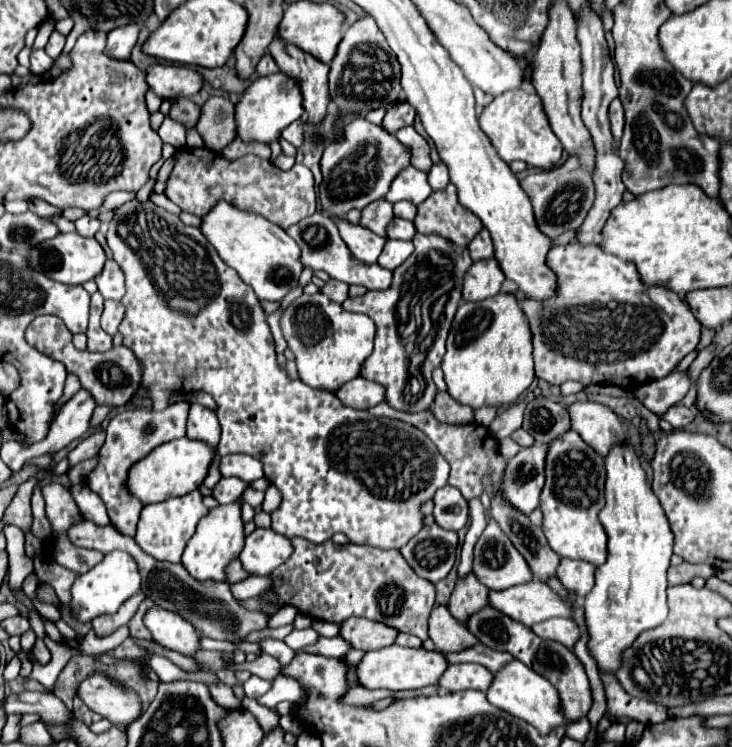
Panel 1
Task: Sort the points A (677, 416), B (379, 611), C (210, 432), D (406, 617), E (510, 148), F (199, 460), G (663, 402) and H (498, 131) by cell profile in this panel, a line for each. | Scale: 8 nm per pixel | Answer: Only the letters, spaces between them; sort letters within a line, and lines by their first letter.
A
B D
C
E H
F
G

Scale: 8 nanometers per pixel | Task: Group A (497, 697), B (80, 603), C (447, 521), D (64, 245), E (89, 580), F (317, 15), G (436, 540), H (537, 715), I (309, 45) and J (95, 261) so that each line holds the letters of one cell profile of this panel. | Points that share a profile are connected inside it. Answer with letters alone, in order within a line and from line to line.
A H
B E
C
D J
F I
G

